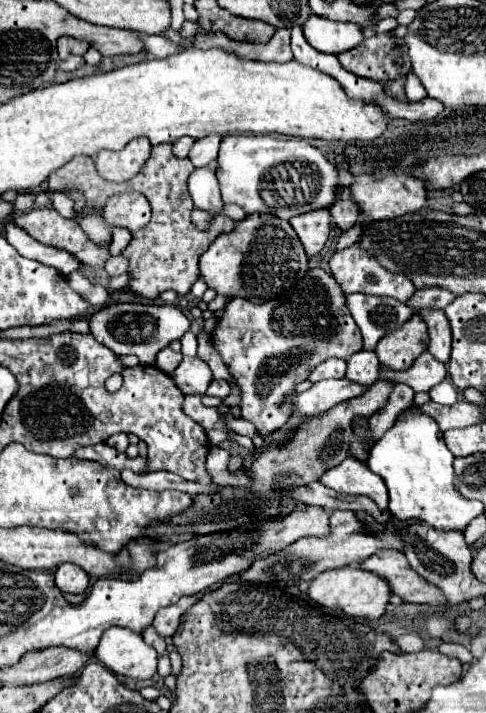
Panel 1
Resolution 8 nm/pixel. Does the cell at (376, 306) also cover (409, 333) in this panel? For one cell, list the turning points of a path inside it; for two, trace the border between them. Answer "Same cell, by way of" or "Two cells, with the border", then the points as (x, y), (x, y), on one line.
Two cells, with the border (375, 350), (377, 343), (385, 335), (400, 329), (401, 325), (404, 325), (414, 315), (414, 312)

